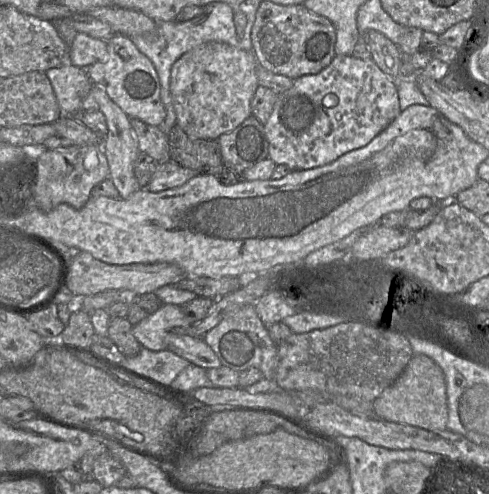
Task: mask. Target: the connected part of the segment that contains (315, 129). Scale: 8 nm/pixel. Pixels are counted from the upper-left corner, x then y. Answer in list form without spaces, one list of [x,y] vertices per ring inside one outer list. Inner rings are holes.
[[[336,55],[330,65],[318,74],[304,75],[294,80],[292,87],[278,94],[272,113],[264,125],[269,143],[269,158],[277,165],[285,164],[291,170],[308,170],[329,164],[347,152],[366,146],[375,136],[383,131],[399,114],[400,102],[397,83],[388,77],[373,61],[373,59],[359,59],[351,55]]]

